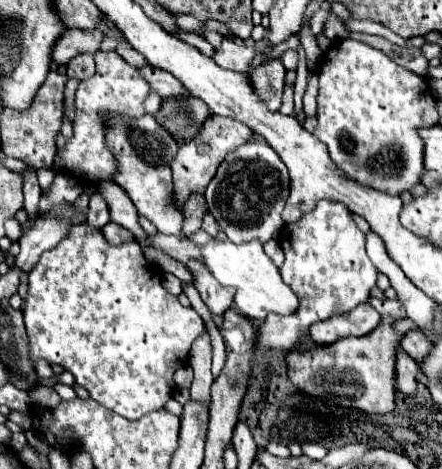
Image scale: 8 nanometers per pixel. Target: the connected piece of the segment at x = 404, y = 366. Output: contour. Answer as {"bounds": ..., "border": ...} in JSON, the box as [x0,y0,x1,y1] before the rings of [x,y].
{"bounds":[397,349,419,397],"border":[[[399,349],[397,391],[401,391],[407,397],[413,397],[417,393],[417,373],[419,373],[419,365],[403,349]]]}

